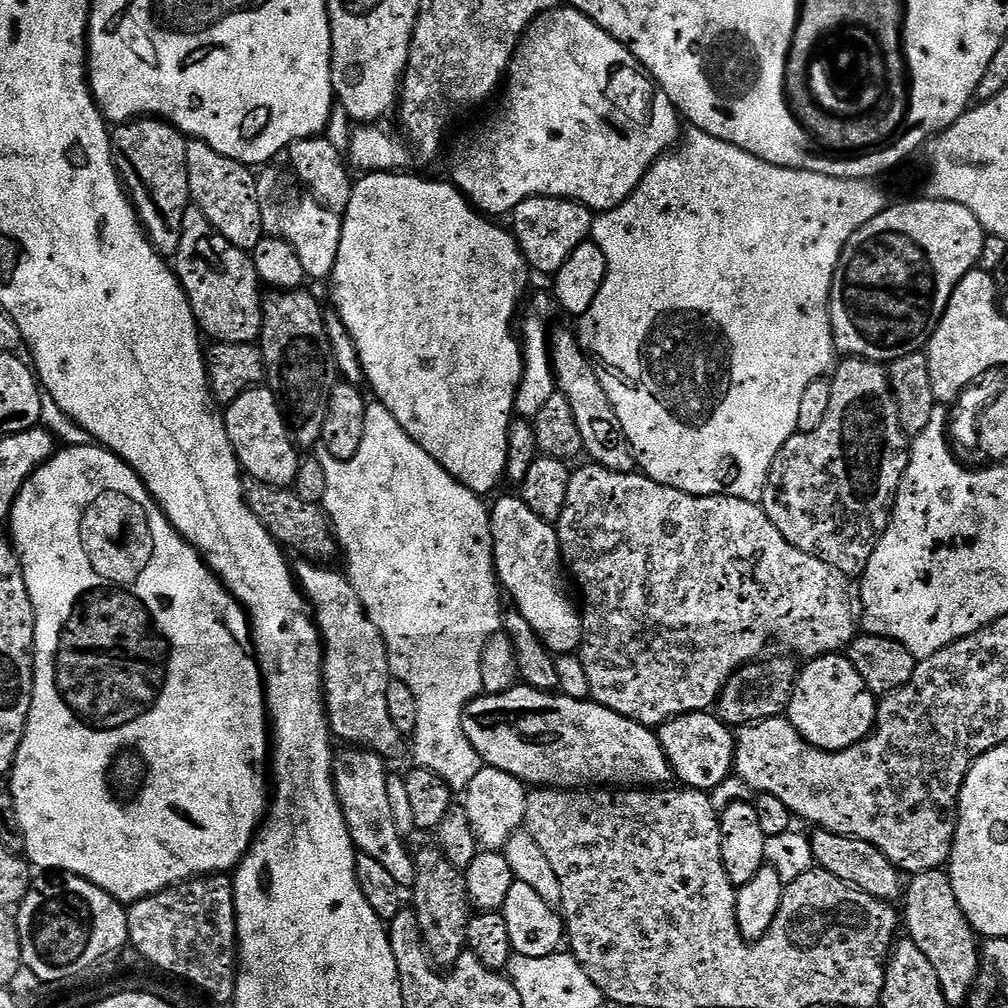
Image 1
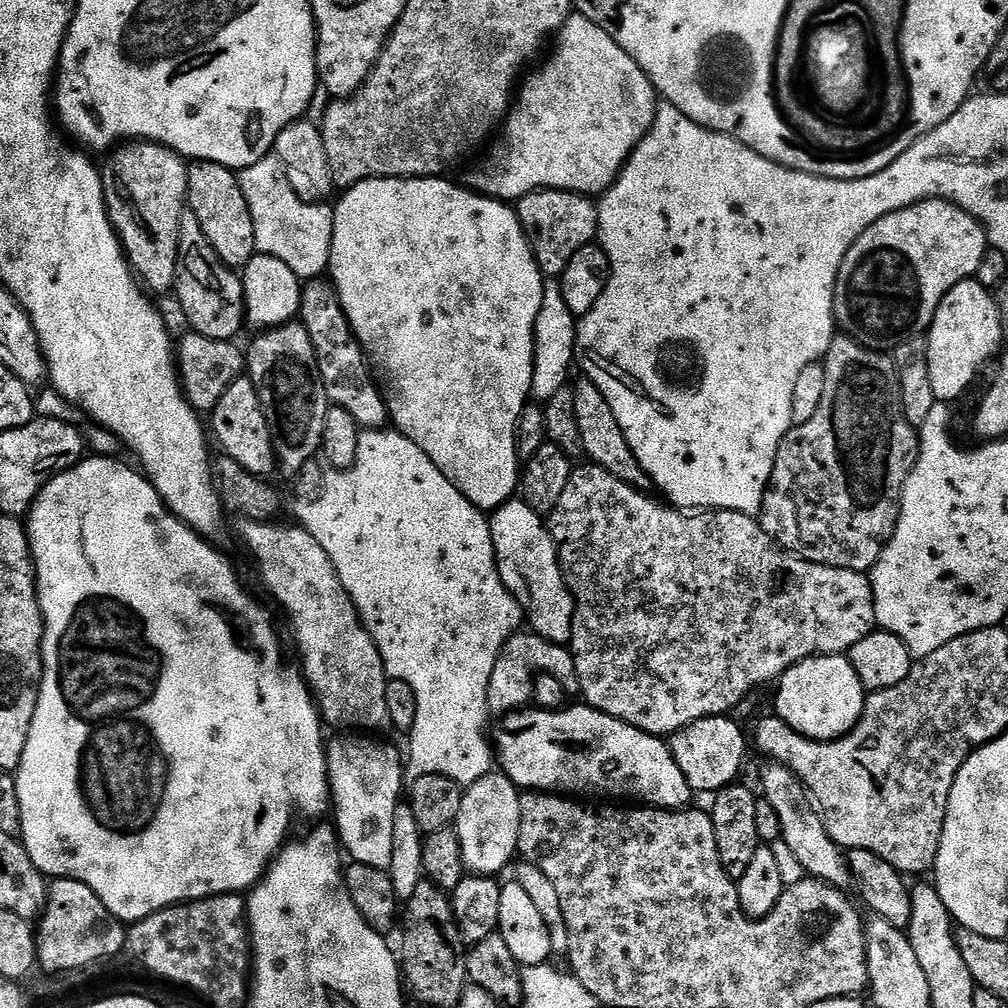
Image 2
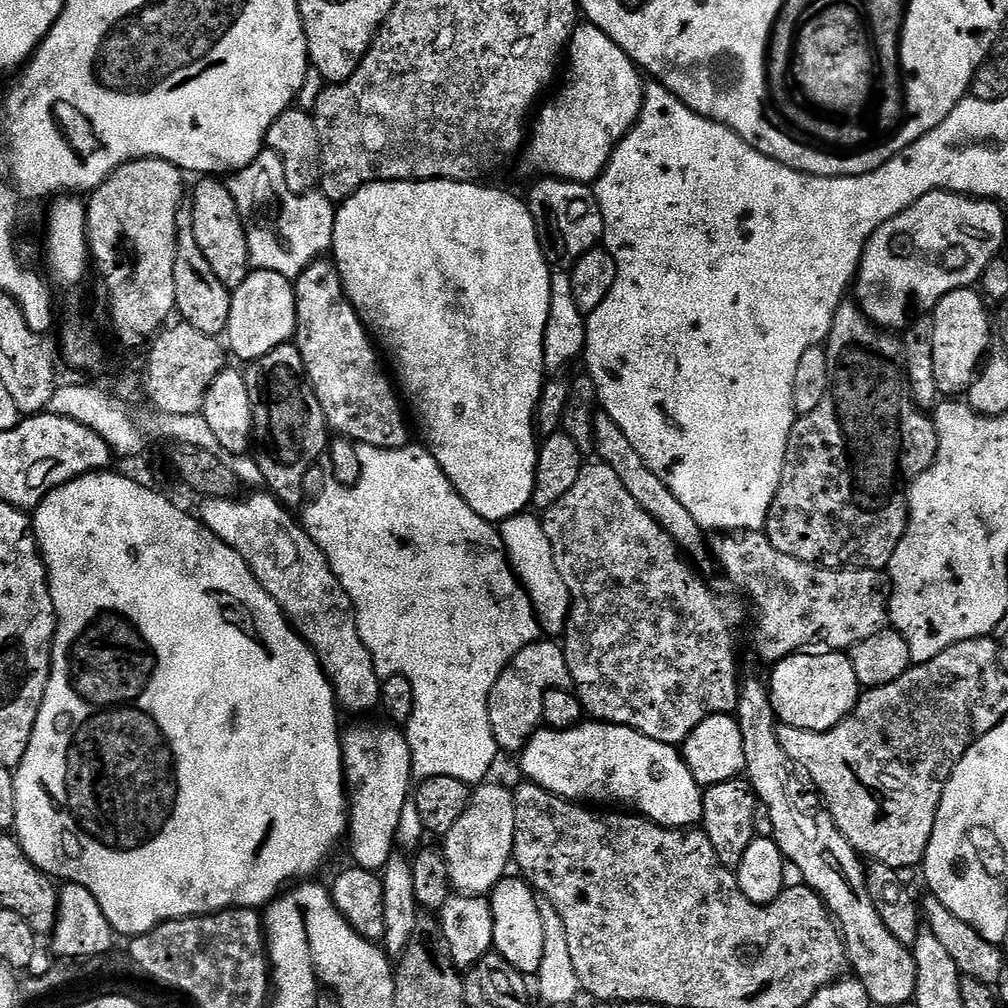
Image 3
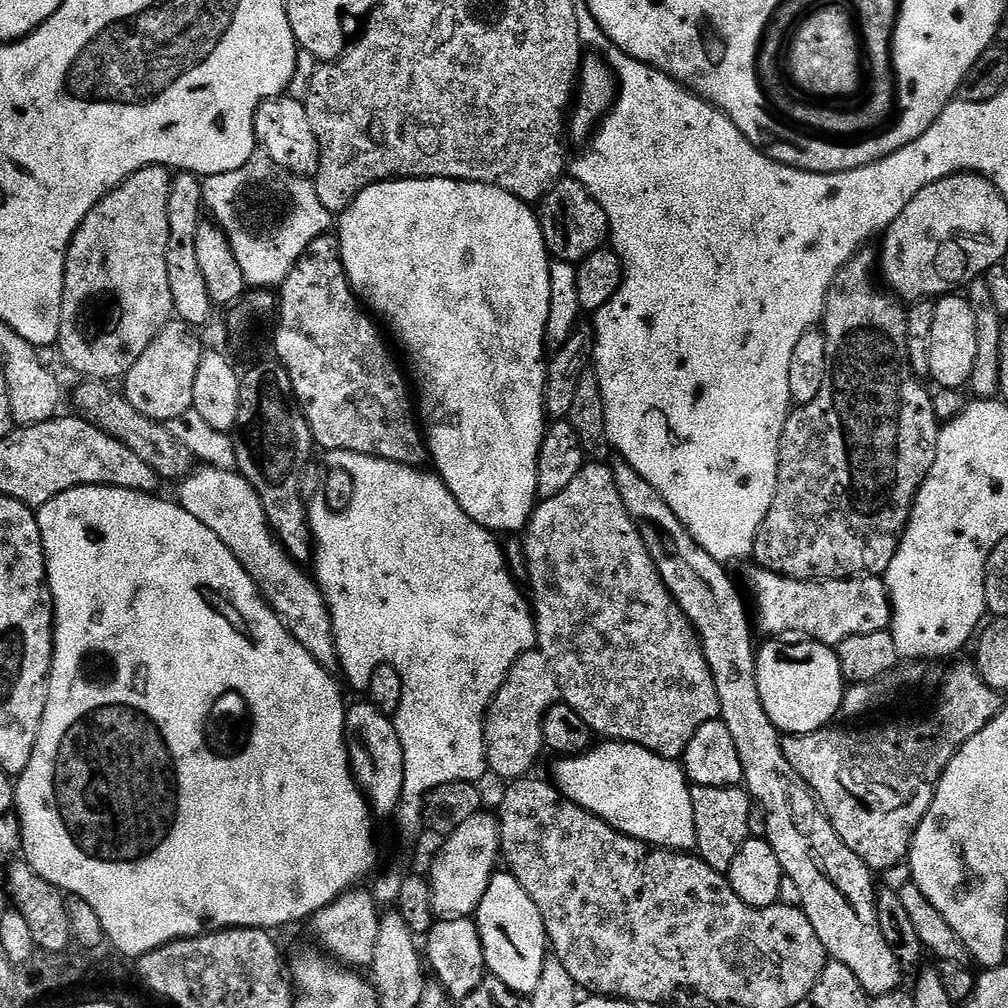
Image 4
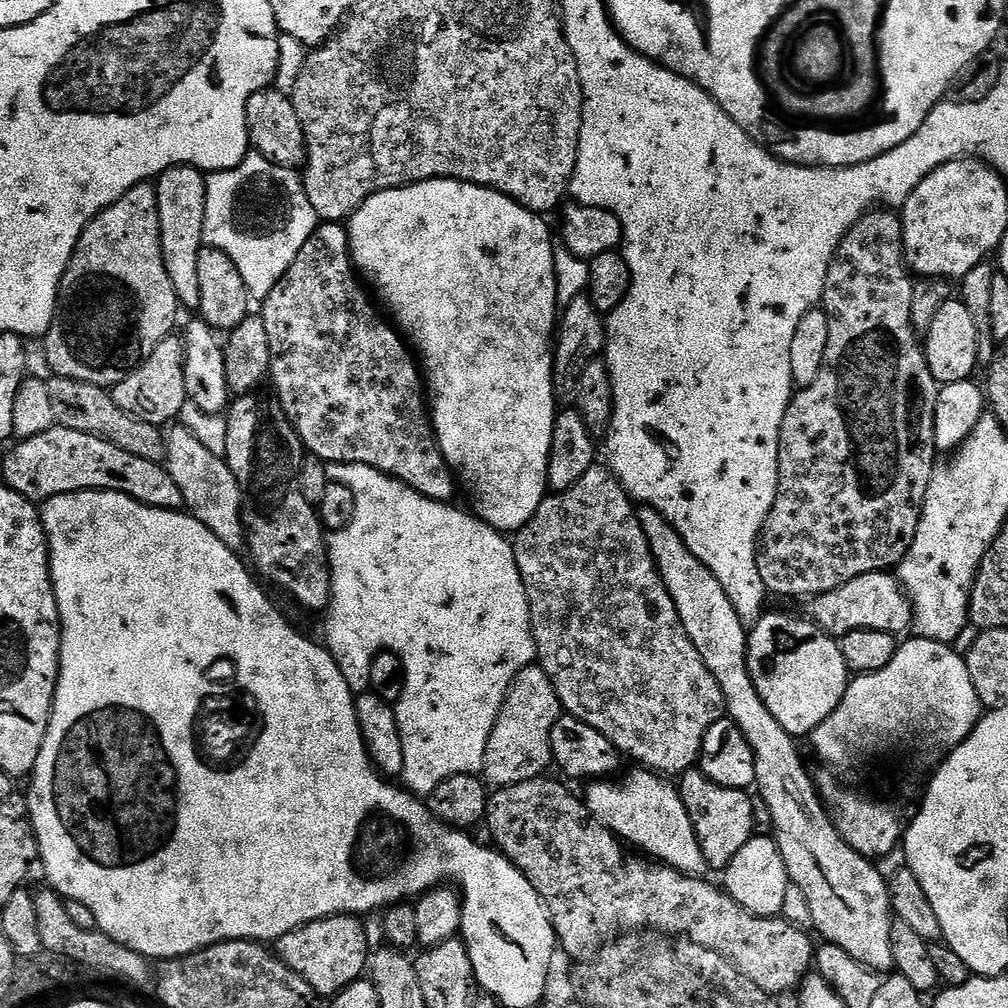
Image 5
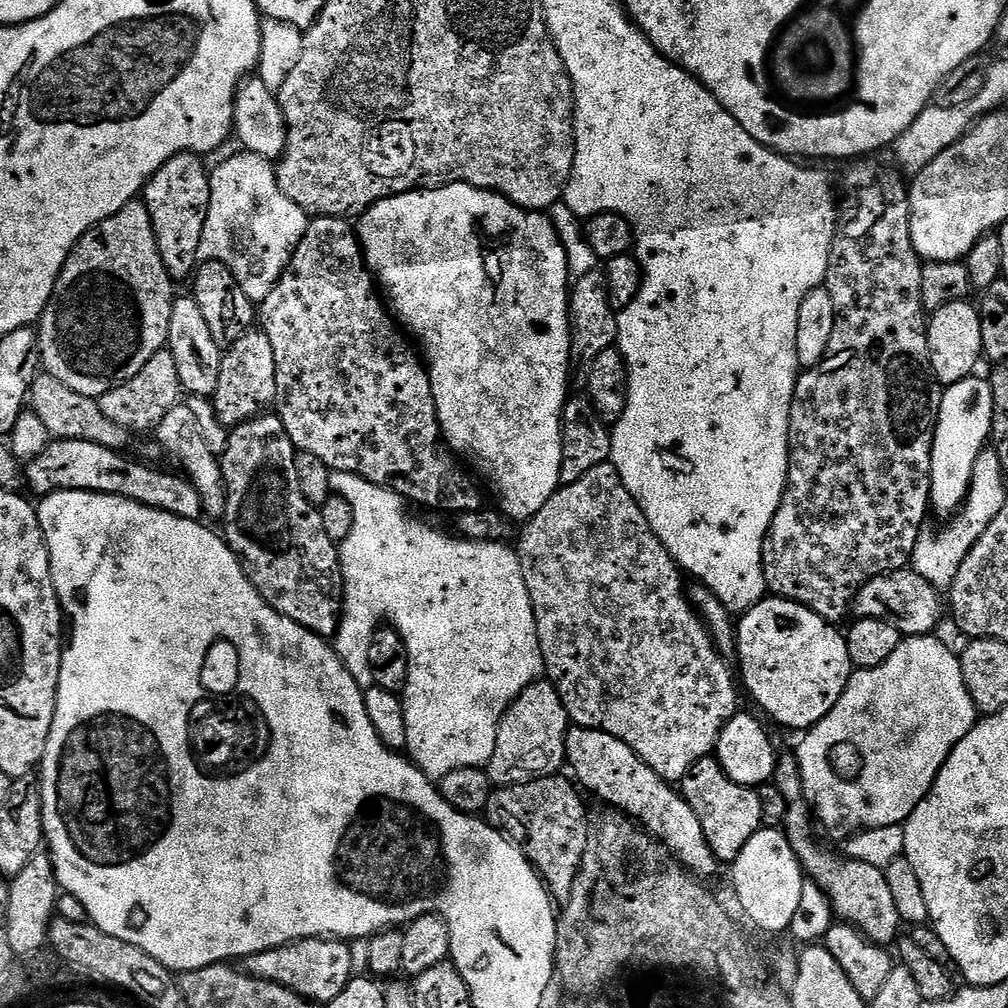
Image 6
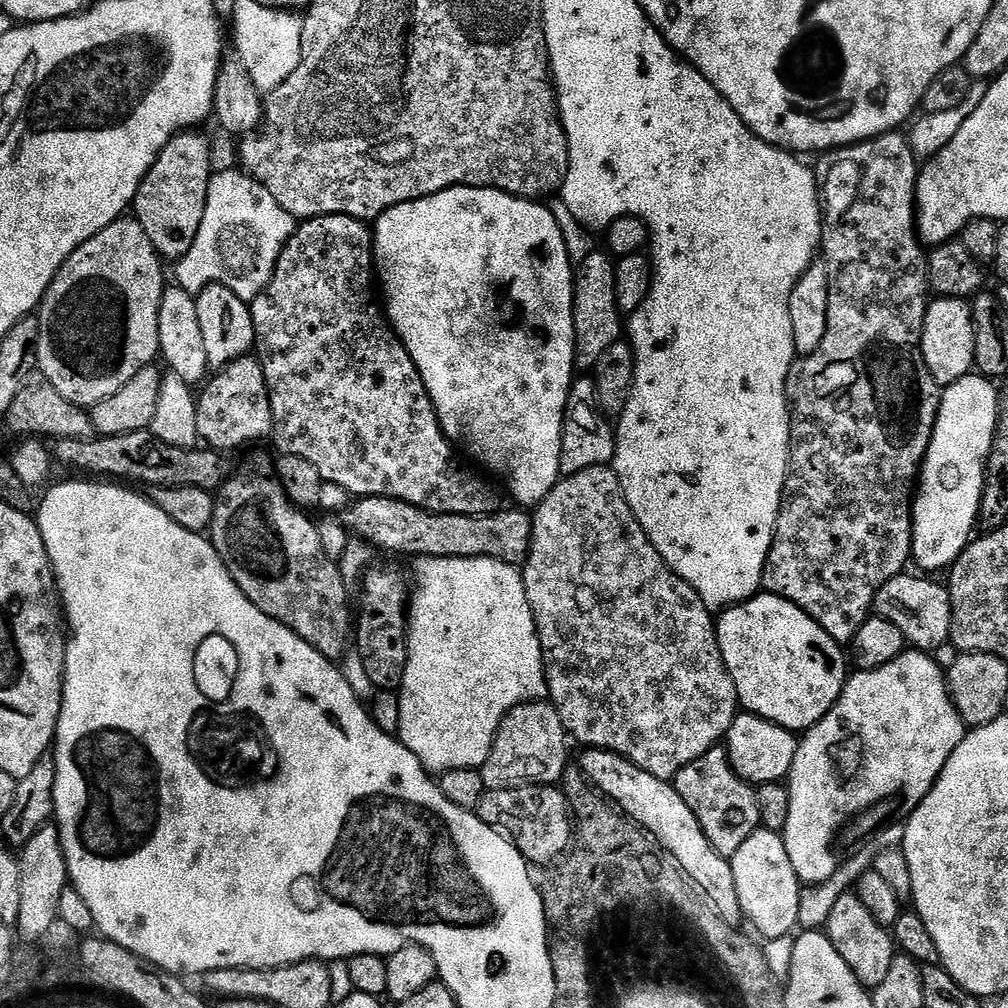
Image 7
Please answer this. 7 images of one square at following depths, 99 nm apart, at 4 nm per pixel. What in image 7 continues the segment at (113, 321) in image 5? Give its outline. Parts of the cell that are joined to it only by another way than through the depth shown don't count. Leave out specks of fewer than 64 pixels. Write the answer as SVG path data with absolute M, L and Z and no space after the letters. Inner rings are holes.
M121 218L110 226L106 226L106 230L98 230L98 234L94 234L86 242L82 242L76 247L74 254L70 254L70 258L66 258L66 262L50 282L50 286L40 303L38 309L40 333L36 347L38 371L47 378L50 386L54 386L54 390L58 390L58 394L62 394L62 398L79 404L85 410L91 409L93 404L102 402L102 398L110 398L110 394L118 394L118 390L122 390L122 386L126 386L126 382L130 382L130 378L134 378L134 374L138 374L138 370L149 367L155 361L152 359L157 359L160 356L158 310L166 287L163 266L165 267L162 263L162 257L154 250L154 242L150 242L150 238L146 238L146 230L142 230L142 226L135 218Z

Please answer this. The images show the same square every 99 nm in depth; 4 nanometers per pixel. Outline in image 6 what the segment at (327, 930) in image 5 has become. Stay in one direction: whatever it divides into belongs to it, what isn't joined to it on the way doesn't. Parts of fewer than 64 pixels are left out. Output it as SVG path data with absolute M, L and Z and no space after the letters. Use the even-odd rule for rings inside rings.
M331 938L296 940L292 944L283 944L253 956L243 957L242 968L249 976L257 976L259 980L269 980L275 984L281 984L283 988L294 990L294 994L298 994L304 1000L312 1001L316 1006L326 1006L334 998L338 998L338 994L342 994L342 990L354 976L351 970L349 945L345 941Z

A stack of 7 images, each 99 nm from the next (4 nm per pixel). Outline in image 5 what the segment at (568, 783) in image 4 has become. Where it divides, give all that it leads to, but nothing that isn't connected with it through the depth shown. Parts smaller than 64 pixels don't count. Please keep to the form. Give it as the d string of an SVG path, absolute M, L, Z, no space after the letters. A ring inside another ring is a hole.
M636 766L633 769L625 778L624 784L619 784L616 778L591 781L587 785L588 811L621 841L641 848L636 850L645 857L667 864L670 868L676 868L686 876L707 877L710 869L706 858L702 858L702 850L698 846L690 814L680 797L679 787L671 779L643 766Z

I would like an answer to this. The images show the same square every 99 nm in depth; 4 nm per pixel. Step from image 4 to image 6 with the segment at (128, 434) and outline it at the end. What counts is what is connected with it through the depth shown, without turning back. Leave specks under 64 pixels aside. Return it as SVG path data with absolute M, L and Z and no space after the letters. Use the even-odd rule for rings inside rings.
M38 374L34 378L28 392L28 404L30 411L42 418L42 426L46 426L57 440L85 440L117 450L127 449L127 444L134 440L133 433L127 428L118 426L118 422L110 422L110 418L102 414L97 397L78 394L78 390L70 390L70 386L58 382L58 378L53 376Z

